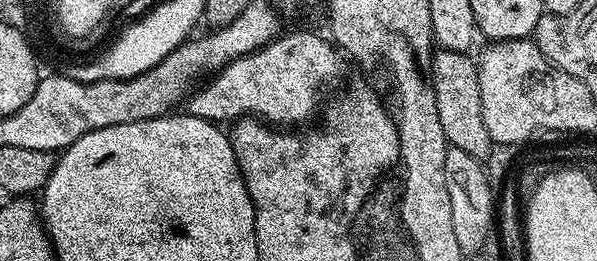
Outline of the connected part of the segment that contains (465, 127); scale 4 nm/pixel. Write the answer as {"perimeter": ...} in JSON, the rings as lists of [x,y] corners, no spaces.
{"perimeter":[[[437,48],[432,55],[432,86],[434,99],[438,103],[438,119],[449,146],[461,149],[481,159],[487,158],[493,142],[490,131],[486,131],[486,119],[482,119],[482,95],[478,91],[477,62],[471,61],[468,53],[455,53]]]}

